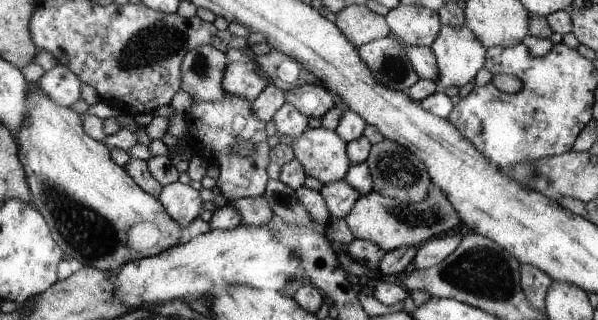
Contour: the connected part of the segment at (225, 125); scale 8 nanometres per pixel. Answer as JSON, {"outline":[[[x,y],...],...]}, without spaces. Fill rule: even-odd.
{"outline":[[[228,94],[218,102],[197,101],[191,105],[184,119],[188,126],[183,139],[187,141],[193,156],[205,159],[209,165],[218,168],[220,174],[216,180],[217,190],[229,202],[244,198],[261,197],[267,189],[267,172],[269,165],[269,145],[265,135],[265,121],[256,116],[252,101],[244,97]],[[240,141],[250,141],[256,145],[256,152],[248,158],[236,156],[230,148]]]}

